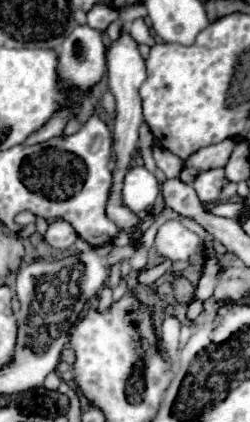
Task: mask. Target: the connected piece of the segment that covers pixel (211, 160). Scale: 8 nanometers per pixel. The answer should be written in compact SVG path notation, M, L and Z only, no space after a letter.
M224 139L222 143L216 145L208 145L200 151L196 151L192 157L186 159L186 169L182 171L180 179L184 183L192 183L196 173L204 171L204 169L214 169L214 167L224 167L232 149L234 149L234 139Z

